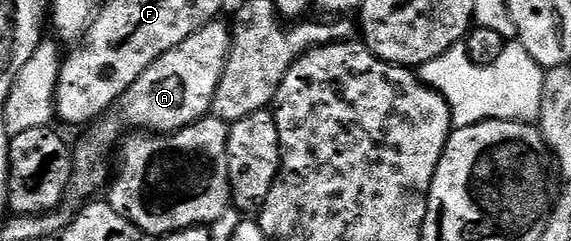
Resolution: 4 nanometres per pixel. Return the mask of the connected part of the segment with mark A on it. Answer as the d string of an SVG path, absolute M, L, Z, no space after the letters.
M220 21L205 22L189 38L182 40L182 44L178 44L174 48L170 48L170 52L158 56L158 60L154 60L154 64L150 64L150 68L146 68L146 72L142 72L142 76L138 76L138 80L134 80L134 84L123 94L118 105L107 111L99 120L91 123L81 133L85 134L81 136L80 143L75 143L72 151L70 190L73 195L76 193L78 197L84 198L80 200L88 200L95 195L92 194L95 190L109 185L108 157L112 154L112 145L116 141L116 145L121 141L122 135L125 133L125 131L123 132L124 126L136 126L132 128L139 128L144 132L160 130L159 132L164 134L171 133L173 130L180 130L183 126L190 125L191 122L197 122L199 118L205 117L211 111L214 92L218 88L218 80L222 80L222 72L226 68L226 60L232 47L232 32L229 23Z

